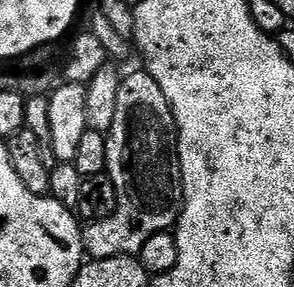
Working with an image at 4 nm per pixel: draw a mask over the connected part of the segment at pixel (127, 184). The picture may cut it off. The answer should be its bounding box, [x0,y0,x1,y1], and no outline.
[83,70,184,260]

